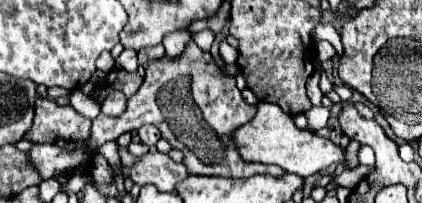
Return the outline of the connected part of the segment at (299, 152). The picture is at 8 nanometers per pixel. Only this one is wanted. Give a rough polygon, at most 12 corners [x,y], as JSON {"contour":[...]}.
{"contour":[[270,102],[234,132],[246,162],[276,164],[308,178],[342,164],[348,148],[300,130]]}

